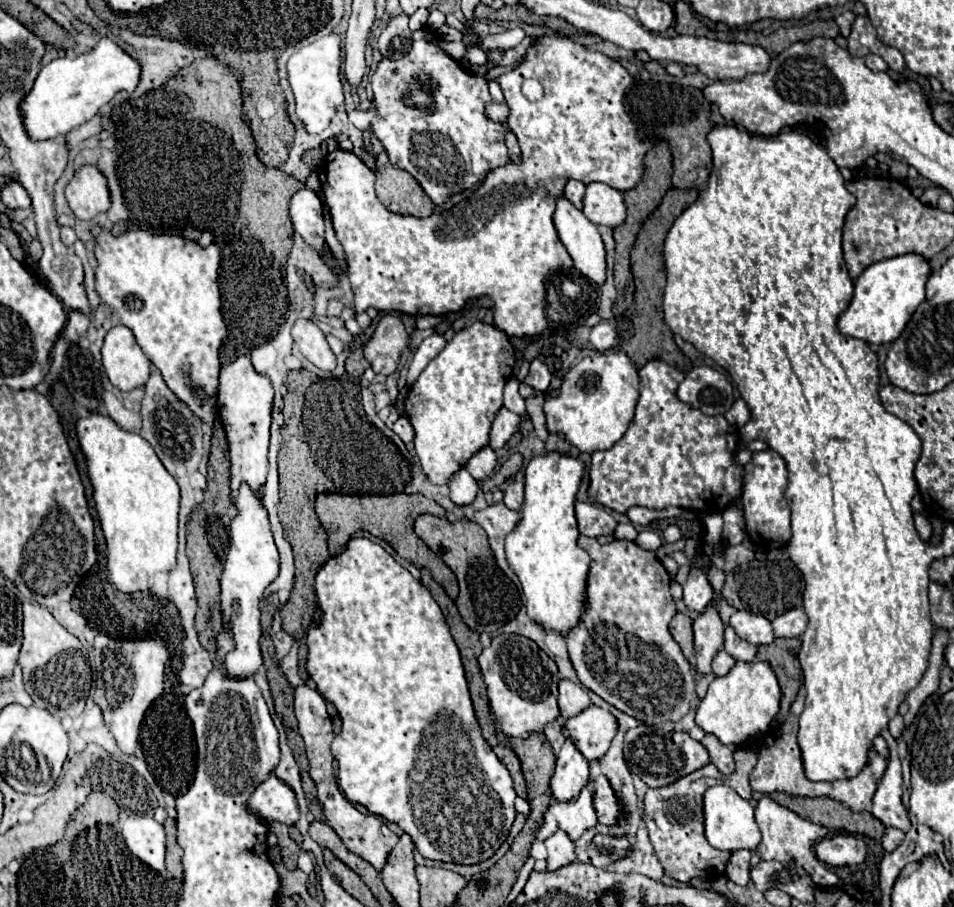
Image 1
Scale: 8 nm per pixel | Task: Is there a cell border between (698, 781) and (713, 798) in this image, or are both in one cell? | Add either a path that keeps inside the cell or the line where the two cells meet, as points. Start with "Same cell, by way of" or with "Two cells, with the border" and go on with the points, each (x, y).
Two cells, with the border (731, 854), (729, 851), (722, 851), (712, 847), (706, 839), (703, 810), (704, 793), (714, 785), (723, 784), (731, 787), (746, 801), (749, 801)

